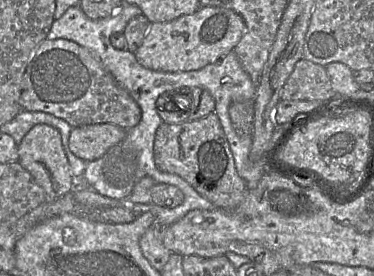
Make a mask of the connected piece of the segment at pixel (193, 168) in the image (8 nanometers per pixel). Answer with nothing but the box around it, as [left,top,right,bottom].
[154,112,249,209]

